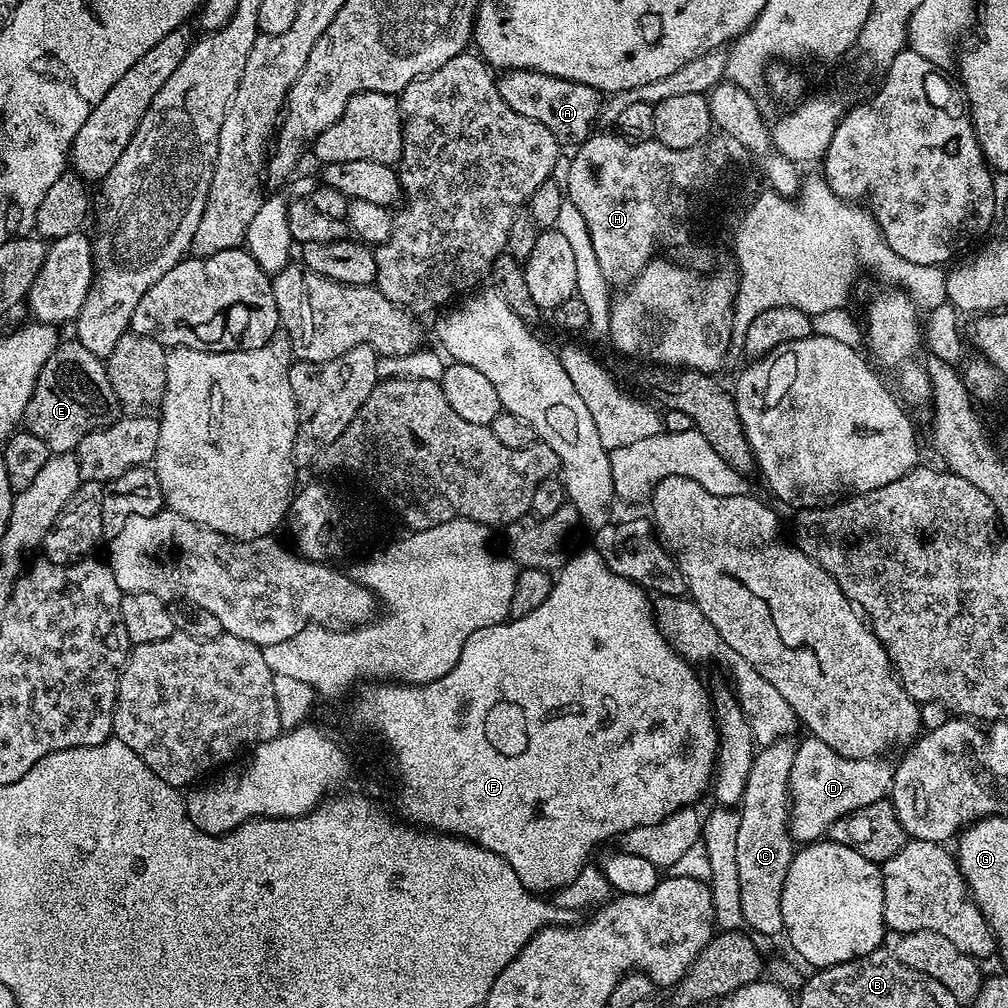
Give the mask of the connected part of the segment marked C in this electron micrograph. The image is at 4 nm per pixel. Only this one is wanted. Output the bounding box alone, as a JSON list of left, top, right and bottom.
[735,738,796,936]

